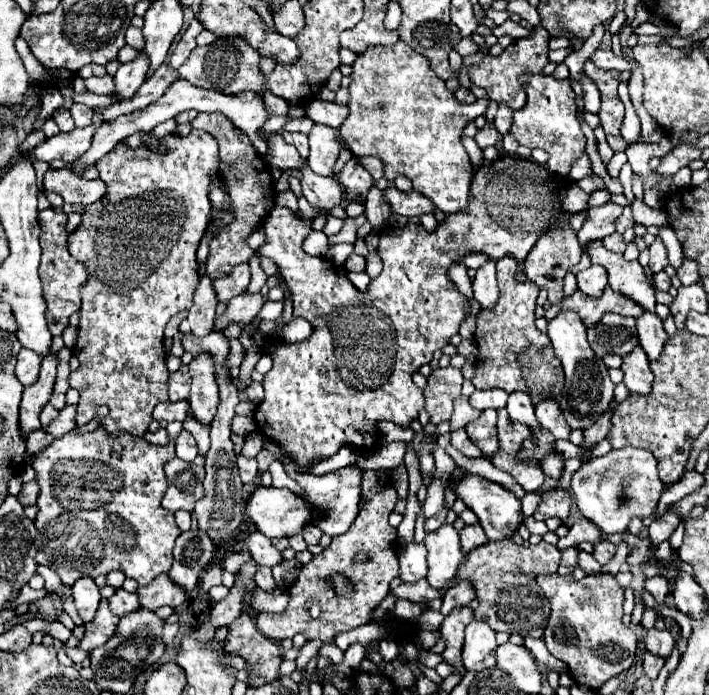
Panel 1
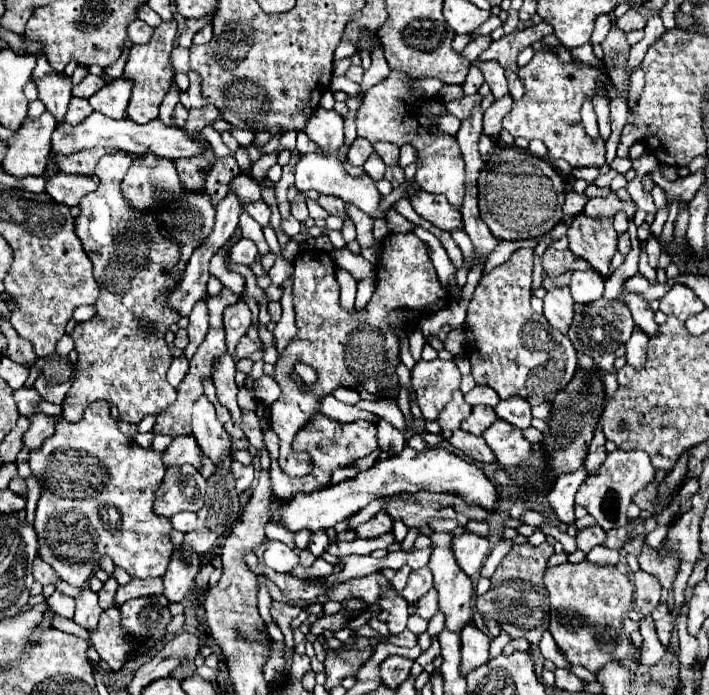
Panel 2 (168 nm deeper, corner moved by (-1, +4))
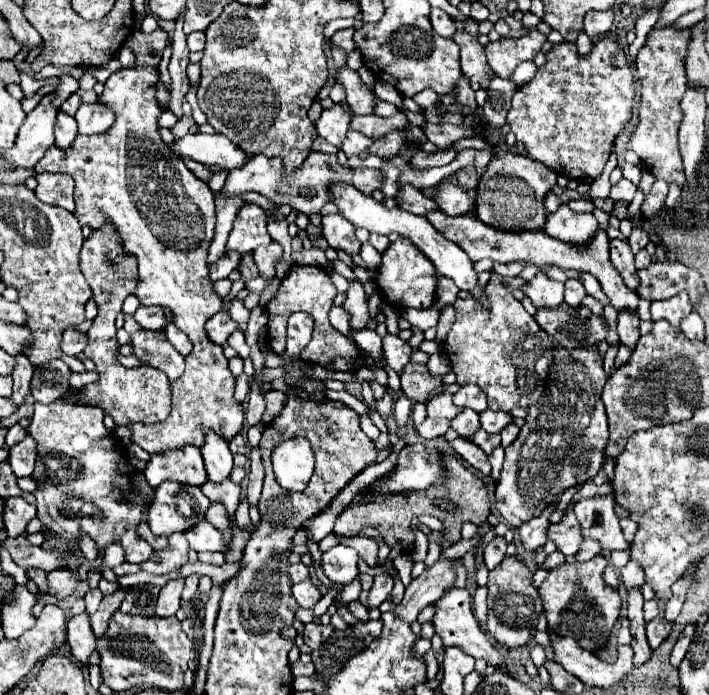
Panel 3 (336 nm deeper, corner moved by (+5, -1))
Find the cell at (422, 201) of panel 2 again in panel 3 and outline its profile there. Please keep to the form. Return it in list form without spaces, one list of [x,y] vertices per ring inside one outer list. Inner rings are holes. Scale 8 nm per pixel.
[[[433,210],[433,212],[427,214],[427,220],[447,240],[451,240],[457,246],[461,246],[469,254],[469,258],[473,262],[489,258],[489,260],[501,262],[501,264],[525,262],[525,264],[535,266],[535,268],[543,268],[547,264],[547,266],[583,270],[583,272],[589,272],[591,276],[595,276],[599,280],[603,292],[607,294],[607,298],[611,300],[611,306],[615,310],[623,310],[623,308],[637,310],[639,296],[623,284],[623,280],[619,278],[619,272],[611,266],[611,260],[609,260],[609,238],[607,238],[605,230],[599,230],[599,234],[595,234],[595,238],[591,238],[591,242],[587,242],[587,246],[567,246],[565,242],[559,242],[557,238],[551,238],[545,230],[501,232],[499,228],[493,228],[493,226],[487,226],[487,224],[479,222],[475,216],[455,216],[453,218],[453,216],[443,214],[441,210]]]

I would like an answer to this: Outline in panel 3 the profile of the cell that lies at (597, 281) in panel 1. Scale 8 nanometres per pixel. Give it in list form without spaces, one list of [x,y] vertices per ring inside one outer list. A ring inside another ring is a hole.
[[[567,280],[565,282],[565,302],[569,304],[569,306],[579,306],[579,302],[583,300],[583,296],[585,296],[587,292],[585,292],[585,288],[583,288],[583,284],[579,282],[579,280]]]

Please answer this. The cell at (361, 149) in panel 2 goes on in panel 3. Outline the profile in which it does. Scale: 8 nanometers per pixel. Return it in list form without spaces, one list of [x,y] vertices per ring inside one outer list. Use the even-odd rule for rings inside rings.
[[[349,130],[347,132],[347,138],[343,142],[343,150],[347,156],[353,156],[353,154],[363,154],[369,146],[373,144],[371,138],[367,138],[365,134],[357,132],[357,130]]]

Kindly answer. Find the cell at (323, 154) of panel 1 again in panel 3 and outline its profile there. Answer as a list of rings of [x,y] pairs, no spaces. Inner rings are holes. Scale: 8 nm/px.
[[[347,102],[333,104],[331,108],[323,110],[321,118],[315,122],[317,134],[323,136],[327,142],[331,142],[335,146],[341,146],[343,138],[345,138],[345,134],[349,130],[349,124],[351,124],[353,116],[355,114],[351,114],[351,108],[347,106]]]

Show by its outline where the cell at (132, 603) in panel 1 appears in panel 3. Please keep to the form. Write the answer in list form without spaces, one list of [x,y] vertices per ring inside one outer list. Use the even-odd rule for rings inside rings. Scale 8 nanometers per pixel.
[[[99,588],[89,590],[89,592],[83,596],[83,600],[85,600],[85,604],[87,604],[87,612],[89,612],[89,614],[95,614],[95,612],[97,612],[97,606],[99,606],[101,598],[103,598],[103,594],[101,594],[101,590],[99,590]]]

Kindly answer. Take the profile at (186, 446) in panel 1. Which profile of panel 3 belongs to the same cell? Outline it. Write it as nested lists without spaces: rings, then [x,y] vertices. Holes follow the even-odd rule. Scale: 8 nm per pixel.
[[[185,446],[181,450],[169,450],[163,454],[153,454],[143,474],[147,478],[147,484],[153,490],[165,480],[183,482],[187,486],[203,486],[203,482],[207,482],[201,450],[195,446]]]

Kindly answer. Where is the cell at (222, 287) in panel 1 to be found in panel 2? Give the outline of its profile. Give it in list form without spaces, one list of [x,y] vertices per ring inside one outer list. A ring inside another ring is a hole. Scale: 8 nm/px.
[[[241,239],[241,241],[237,241],[233,245],[229,259],[235,265],[247,265],[247,267],[251,267],[257,261],[257,245],[251,239]]]

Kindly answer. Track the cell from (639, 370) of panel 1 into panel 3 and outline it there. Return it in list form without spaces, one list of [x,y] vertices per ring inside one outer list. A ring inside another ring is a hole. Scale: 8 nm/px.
[[[619,310],[617,316],[617,332],[619,332],[619,340],[621,344],[635,348],[637,340],[639,340],[639,316],[633,310]]]

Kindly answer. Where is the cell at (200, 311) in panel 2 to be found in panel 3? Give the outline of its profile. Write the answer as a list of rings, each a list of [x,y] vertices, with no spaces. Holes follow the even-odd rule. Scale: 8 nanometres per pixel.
[[[169,322],[169,324],[165,326],[165,334],[167,334],[167,340],[169,340],[183,356],[187,356],[187,354],[193,350],[191,340],[189,340],[173,322]]]

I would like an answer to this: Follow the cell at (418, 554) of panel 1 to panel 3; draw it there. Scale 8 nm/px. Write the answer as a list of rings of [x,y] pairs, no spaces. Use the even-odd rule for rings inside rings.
[[[377,574],[375,582],[373,582],[373,588],[369,592],[369,598],[367,598],[367,606],[377,608],[383,600],[387,600],[391,590],[393,590],[393,578],[387,576],[387,574]]]

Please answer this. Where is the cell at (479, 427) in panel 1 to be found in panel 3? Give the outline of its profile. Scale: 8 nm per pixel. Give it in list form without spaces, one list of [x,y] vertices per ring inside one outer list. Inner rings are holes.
[[[463,410],[461,414],[457,414],[457,418],[451,422],[451,428],[457,430],[463,438],[475,434],[481,424],[479,424],[479,414],[475,410]]]

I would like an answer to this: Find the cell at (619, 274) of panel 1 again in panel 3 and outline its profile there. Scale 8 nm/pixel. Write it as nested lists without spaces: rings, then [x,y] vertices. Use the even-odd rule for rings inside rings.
[[[561,204],[557,208],[557,212],[547,216],[547,222],[543,226],[543,230],[553,236],[559,238],[561,242],[567,244],[587,244],[593,234],[597,232],[599,224],[595,220],[593,214],[589,212],[573,212],[567,204]]]

